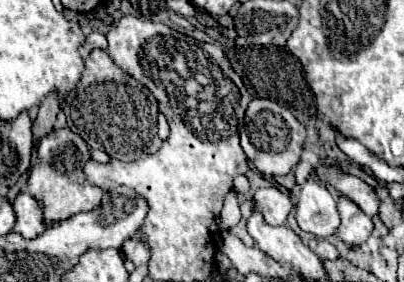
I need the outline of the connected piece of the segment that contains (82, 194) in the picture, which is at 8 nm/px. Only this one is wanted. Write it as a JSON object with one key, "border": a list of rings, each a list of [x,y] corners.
{"border":[[[67,127],[57,129],[43,137],[37,145],[37,161],[29,169],[29,181],[27,189],[29,193],[43,203],[43,221],[53,225],[61,223],[81,211],[91,211],[101,205],[103,191],[99,187],[93,187],[91,183],[85,183],[83,165],[91,159],[87,143],[69,131]]]}

